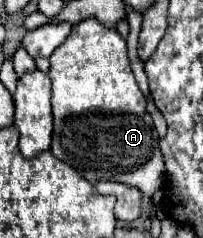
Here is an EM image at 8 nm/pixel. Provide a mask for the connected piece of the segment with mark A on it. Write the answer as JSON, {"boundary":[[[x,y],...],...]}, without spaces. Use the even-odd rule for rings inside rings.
{"boundary":[[[85,19],[71,29],[69,39],[49,57],[53,81],[53,143],[51,153],[75,167],[89,183],[117,181],[143,191],[143,183],[165,183],[165,165],[159,151],[159,135],[147,113],[147,101],[133,77],[127,43],[115,27],[103,27],[99,19]]]}

